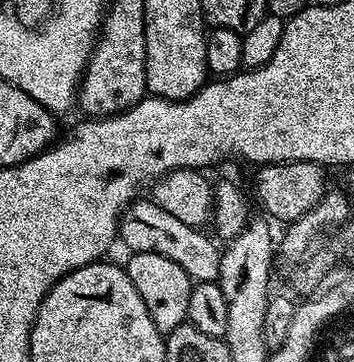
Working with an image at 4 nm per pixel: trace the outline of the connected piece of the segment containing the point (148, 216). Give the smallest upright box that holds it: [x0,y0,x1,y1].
[118,199,221,282]

